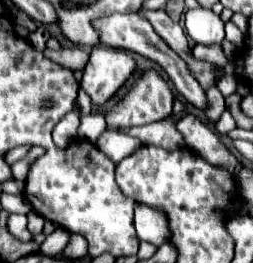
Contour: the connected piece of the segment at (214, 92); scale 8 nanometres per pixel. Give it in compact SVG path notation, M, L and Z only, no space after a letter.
M210 87L206 93L208 93L208 107L204 109L204 113L206 113L206 117L210 121L218 121L220 115L222 115L222 111L226 109L224 97L222 97L222 93L220 93L218 87Z

